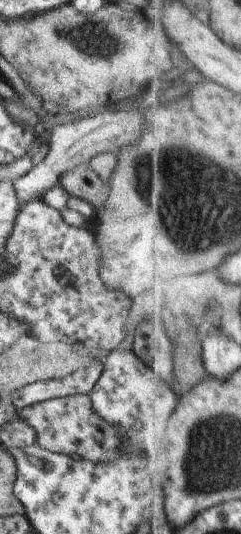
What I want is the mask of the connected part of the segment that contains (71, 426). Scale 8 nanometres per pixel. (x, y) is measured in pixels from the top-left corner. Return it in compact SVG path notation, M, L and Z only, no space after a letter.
M69 395L38 402L38 404L18 410L18 416L19 419L25 421L31 428L35 429L36 442L39 446L54 453L77 454L77 456L81 456L81 458L94 463L113 462L120 454L120 436L118 430L113 425L109 425L107 421L104 421L104 418L101 418L96 413L89 395Z

